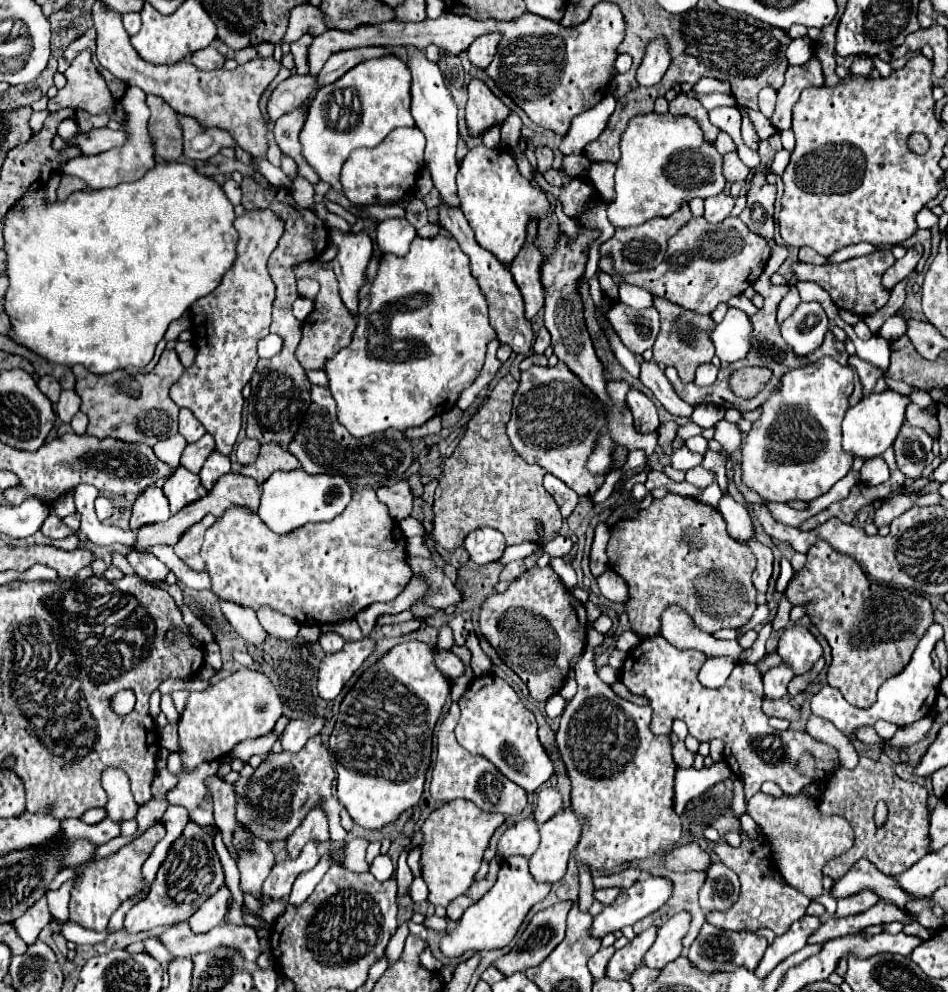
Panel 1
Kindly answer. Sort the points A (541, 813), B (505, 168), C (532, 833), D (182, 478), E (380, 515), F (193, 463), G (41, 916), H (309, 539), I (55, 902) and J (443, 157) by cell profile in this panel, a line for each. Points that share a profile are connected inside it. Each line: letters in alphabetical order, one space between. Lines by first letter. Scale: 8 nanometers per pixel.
A
B
C
D
E H
F
G
I
J

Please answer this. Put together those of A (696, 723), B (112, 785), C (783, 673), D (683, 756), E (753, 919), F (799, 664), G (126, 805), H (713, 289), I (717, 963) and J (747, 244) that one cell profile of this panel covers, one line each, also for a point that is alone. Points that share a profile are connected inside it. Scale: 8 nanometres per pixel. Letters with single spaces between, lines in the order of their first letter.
A
B G
C
D
E
F
H J
I

